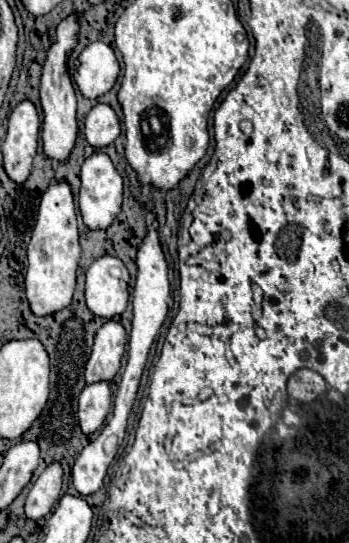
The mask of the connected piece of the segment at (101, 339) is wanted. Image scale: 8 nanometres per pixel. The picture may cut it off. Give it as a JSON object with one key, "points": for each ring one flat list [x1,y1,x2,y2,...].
{"points":[[115,320,105,322,95,334,93,352,85,366,85,382,87,384,95,384,99,380,111,382,119,372,123,352,125,352,125,328]]}

